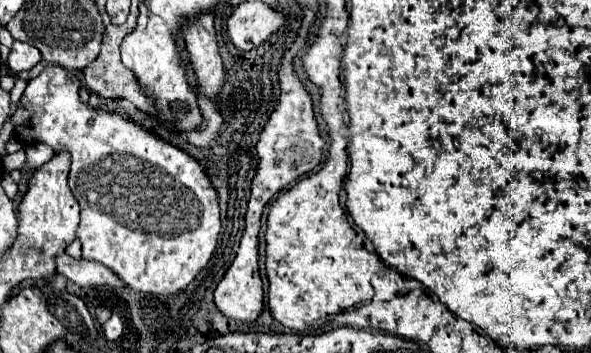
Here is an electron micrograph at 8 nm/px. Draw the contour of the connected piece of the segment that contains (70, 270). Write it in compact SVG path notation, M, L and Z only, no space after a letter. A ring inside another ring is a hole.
M59 255L57 271L81 287L115 287L115 289L127 287L123 285L123 281L119 281L119 277L115 277L115 273L111 273L111 269L107 269L105 265L99 265L97 261Z

